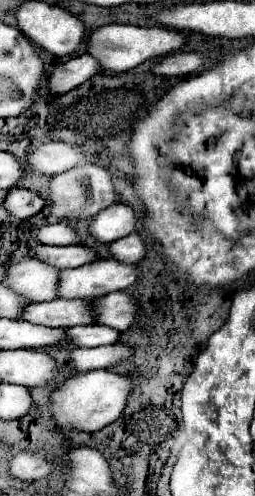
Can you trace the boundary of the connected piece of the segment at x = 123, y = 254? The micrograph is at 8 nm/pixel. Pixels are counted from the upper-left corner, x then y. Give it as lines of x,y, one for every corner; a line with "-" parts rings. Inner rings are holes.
129,234
125,238
111,242
109,252
115,260
135,264
135,262
141,262
141,258
145,258
147,246
145,246
145,240
139,234

